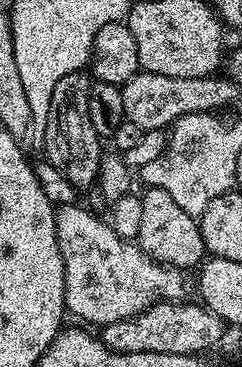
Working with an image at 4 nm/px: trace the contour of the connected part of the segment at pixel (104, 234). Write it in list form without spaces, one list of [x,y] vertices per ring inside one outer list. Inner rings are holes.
[[[81,204],[56,207],[55,213],[59,252],[63,256],[65,269],[65,308],[72,317],[74,314],[85,322],[94,322],[94,327],[100,328],[115,324],[119,320],[127,320],[157,302],[181,300],[186,297],[186,275],[182,271],[156,262],[154,258],[144,254],[136,241],[117,235],[104,217],[96,218],[91,211],[84,210]]]

